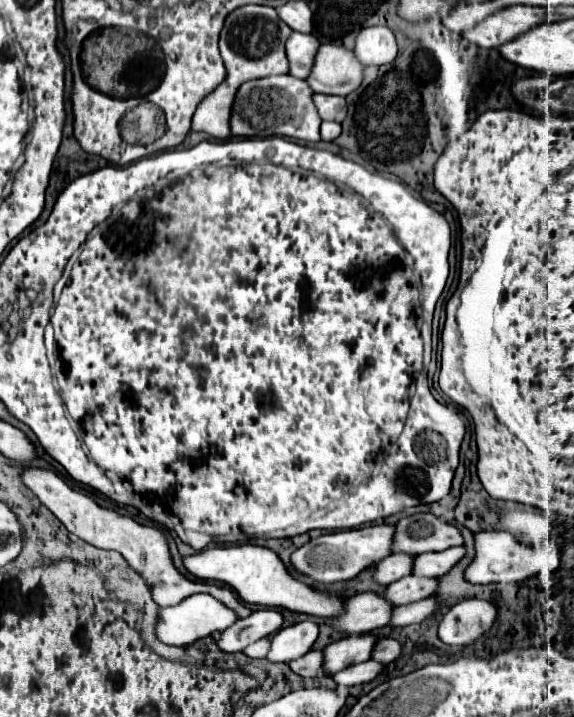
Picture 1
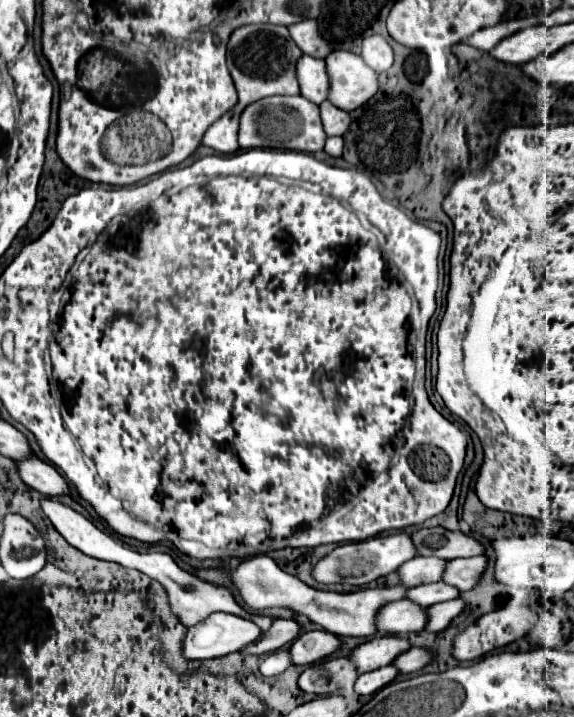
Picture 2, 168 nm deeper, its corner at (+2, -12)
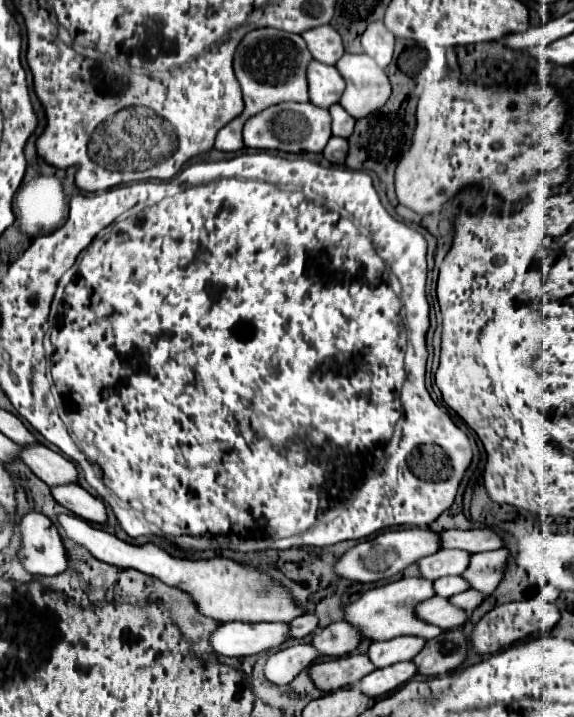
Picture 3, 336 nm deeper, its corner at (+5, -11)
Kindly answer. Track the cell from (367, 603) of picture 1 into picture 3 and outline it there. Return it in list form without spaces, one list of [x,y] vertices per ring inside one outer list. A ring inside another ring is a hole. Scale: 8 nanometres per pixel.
[[[431,597],[423,603],[417,605],[417,615],[427,621],[427,623],[433,623],[437,627],[441,627],[443,631],[445,629],[455,629],[455,627],[461,627],[467,619],[469,619],[469,613],[461,607],[455,607],[449,599],[445,597]]]

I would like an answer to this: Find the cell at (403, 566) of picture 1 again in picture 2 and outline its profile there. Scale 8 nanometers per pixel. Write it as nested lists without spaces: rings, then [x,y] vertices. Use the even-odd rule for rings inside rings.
[[[416,556],[416,558],[408,560],[406,564],[402,564],[396,572],[400,576],[400,584],[412,588],[412,586],[428,584],[428,582],[438,582],[442,576],[444,564],[446,564],[446,560]]]

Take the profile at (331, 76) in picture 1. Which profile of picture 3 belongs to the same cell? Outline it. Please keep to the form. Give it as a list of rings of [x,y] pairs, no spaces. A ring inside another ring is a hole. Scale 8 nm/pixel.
[[[345,53],[335,67],[347,83],[339,103],[351,117],[367,117],[387,103],[391,95],[391,83],[375,59],[369,55]]]

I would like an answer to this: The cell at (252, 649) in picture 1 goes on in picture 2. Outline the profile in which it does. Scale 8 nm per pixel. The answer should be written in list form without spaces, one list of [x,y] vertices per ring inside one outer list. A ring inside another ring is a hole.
[[[276,650],[272,654],[268,654],[262,662],[260,662],[260,672],[264,676],[278,676],[282,674],[286,668],[290,666],[290,656],[288,650]]]

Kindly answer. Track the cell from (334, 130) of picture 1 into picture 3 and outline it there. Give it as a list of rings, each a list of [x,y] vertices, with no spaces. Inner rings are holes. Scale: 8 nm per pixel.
[[[331,137],[329,143],[325,145],[323,149],[323,157],[335,165],[343,165],[345,163],[345,157],[347,157],[347,151],[349,151],[349,145],[345,139],[341,137]]]

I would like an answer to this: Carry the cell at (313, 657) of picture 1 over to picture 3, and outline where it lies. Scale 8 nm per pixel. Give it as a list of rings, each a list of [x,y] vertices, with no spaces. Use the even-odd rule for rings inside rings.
[[[347,655],[309,667],[315,685],[321,691],[337,691],[341,687],[351,687],[375,669],[367,655]]]

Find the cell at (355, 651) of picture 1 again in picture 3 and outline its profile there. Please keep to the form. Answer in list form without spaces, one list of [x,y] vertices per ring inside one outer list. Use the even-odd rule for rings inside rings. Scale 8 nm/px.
[[[393,637],[389,641],[373,641],[369,647],[369,659],[377,669],[389,667],[401,661],[413,661],[413,657],[423,649],[427,639],[423,637]]]

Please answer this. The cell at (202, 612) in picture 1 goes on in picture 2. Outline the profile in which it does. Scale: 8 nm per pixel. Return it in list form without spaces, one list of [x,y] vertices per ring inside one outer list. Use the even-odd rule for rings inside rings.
[[[214,612],[196,626],[188,626],[182,640],[182,658],[186,660],[206,660],[238,652],[244,644],[254,642],[260,630],[250,620],[240,616]]]

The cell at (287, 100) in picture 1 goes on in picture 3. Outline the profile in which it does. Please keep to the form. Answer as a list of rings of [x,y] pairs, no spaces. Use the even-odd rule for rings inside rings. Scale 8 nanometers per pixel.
[[[279,103],[261,111],[247,121],[243,131],[245,147],[263,151],[285,151],[285,153],[321,153],[331,139],[331,115],[313,103]]]

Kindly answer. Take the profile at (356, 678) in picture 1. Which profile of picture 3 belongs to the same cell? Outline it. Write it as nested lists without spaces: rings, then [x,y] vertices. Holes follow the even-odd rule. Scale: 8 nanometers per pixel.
[[[413,661],[407,663],[395,663],[385,669],[375,669],[373,673],[365,675],[361,681],[361,689],[367,697],[381,697],[385,693],[391,693],[411,681],[417,675],[417,667]]]

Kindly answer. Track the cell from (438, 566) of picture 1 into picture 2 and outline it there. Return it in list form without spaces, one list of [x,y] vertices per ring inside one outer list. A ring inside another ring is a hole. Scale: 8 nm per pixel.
[[[484,556],[454,558],[454,560],[446,562],[442,582],[450,584],[450,586],[456,586],[458,590],[468,590],[468,588],[476,586],[484,568],[486,568],[486,558]]]

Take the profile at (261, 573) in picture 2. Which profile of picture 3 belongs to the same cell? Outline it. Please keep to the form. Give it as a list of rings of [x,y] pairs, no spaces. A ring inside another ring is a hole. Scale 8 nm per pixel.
[[[411,577],[411,579],[399,579],[395,583],[383,585],[383,587],[375,587],[371,591],[367,591],[361,599],[357,599],[355,603],[351,603],[345,609],[345,619],[349,623],[353,623],[355,627],[359,627],[359,631],[367,637],[367,639],[393,639],[399,635],[417,635],[417,637],[425,637],[425,639],[433,639],[437,635],[441,635],[441,629],[435,625],[429,625],[425,621],[421,621],[415,615],[415,605],[431,599],[435,595],[433,583],[421,577]]]

